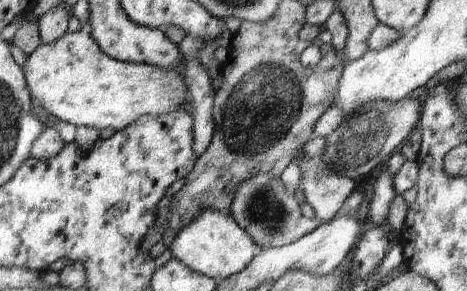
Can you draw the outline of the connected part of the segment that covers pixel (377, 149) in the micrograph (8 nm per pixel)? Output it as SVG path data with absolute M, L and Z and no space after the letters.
M405 97L397 102L371 101L346 114L338 129L325 137L324 158L328 166L353 180L371 174L408 139L410 132L419 122L421 111L421 100Z

